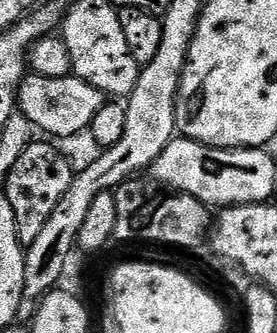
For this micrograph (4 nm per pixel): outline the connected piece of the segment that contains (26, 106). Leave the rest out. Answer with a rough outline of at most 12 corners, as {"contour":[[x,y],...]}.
{"contour":[[25,76],[18,112],[49,138],[91,130],[106,95],[82,78]]}

